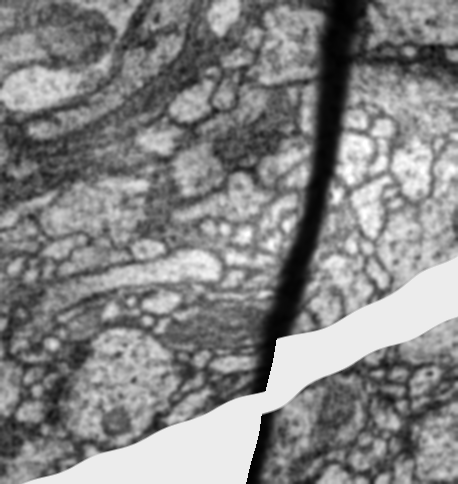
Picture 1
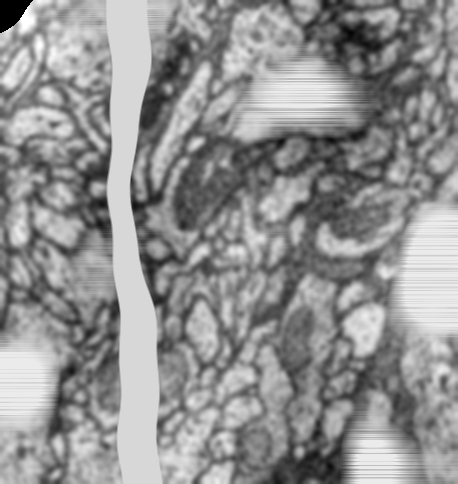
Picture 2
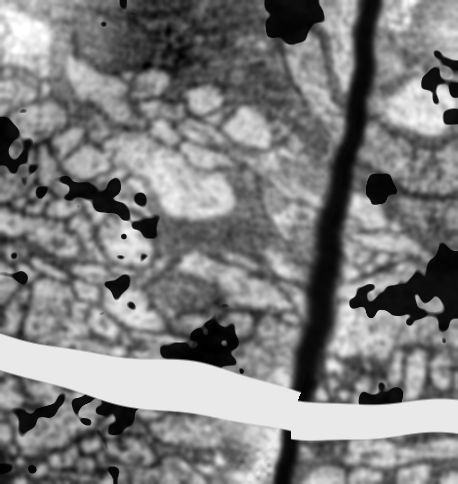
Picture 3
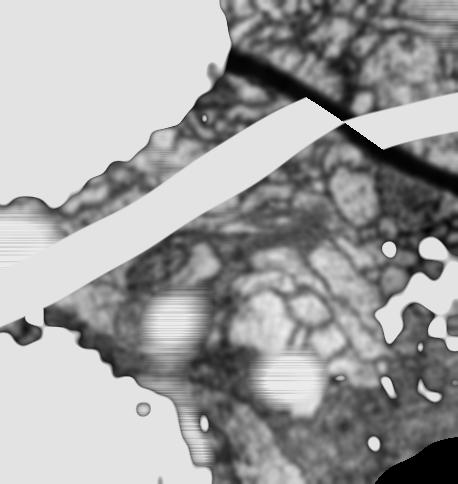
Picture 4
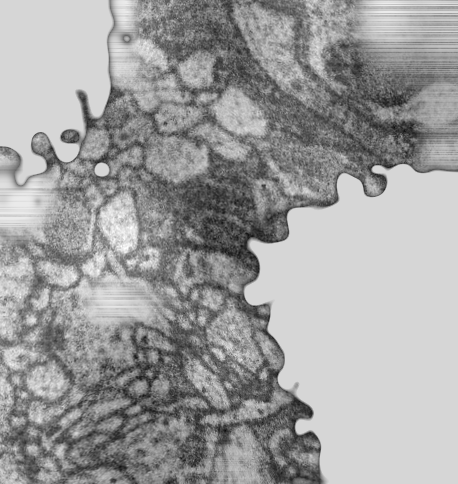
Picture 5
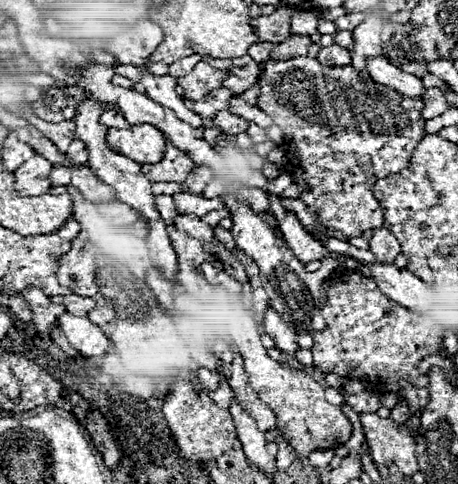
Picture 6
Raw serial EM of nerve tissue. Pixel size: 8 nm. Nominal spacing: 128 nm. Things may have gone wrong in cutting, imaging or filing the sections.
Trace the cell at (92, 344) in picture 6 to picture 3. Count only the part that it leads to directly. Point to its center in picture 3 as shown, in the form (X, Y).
(244, 125)

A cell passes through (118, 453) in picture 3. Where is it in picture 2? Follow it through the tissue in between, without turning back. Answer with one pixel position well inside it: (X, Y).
(59, 196)

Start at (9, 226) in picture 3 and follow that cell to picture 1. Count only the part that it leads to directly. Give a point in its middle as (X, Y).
(344, 155)

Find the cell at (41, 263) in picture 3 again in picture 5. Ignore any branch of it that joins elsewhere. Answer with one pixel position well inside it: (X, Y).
(96, 265)

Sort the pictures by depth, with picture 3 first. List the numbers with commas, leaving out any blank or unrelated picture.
3, 5, 4, 2, 1, 6

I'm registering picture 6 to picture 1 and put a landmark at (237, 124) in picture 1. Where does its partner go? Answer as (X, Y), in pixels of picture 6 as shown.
(92, 281)

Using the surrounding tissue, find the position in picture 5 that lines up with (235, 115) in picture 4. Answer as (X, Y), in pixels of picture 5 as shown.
(203, 299)

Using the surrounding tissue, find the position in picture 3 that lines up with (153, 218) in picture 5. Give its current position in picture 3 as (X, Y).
(169, 236)

